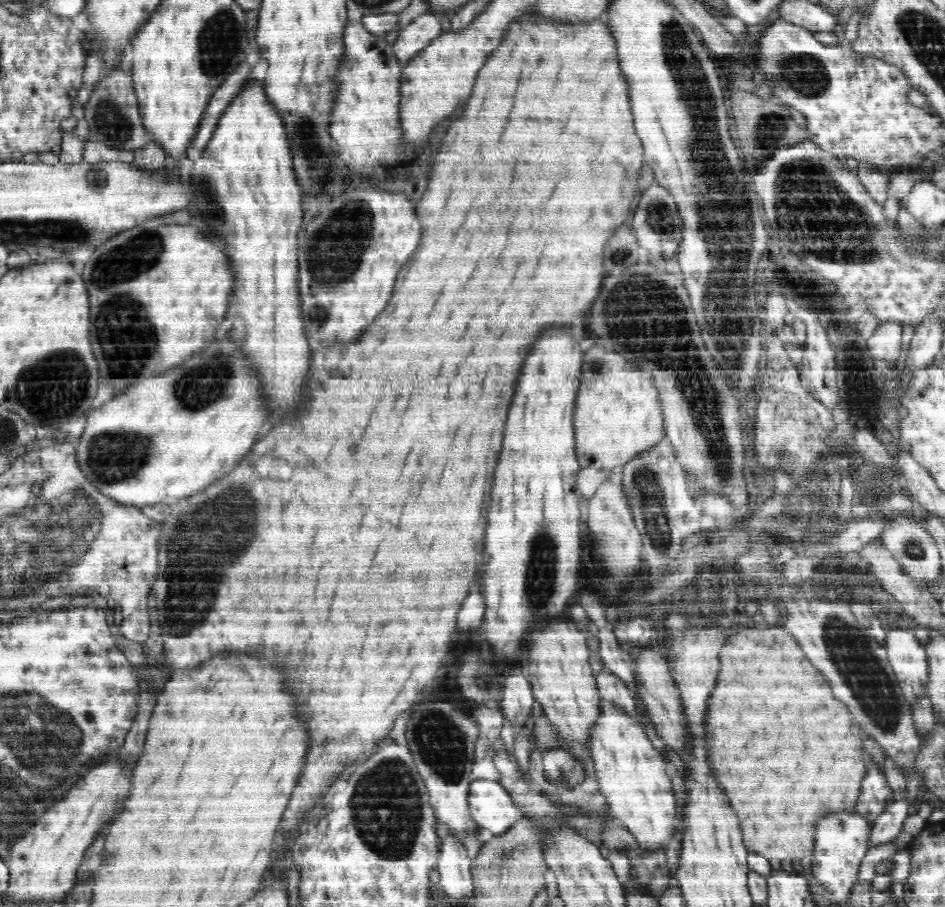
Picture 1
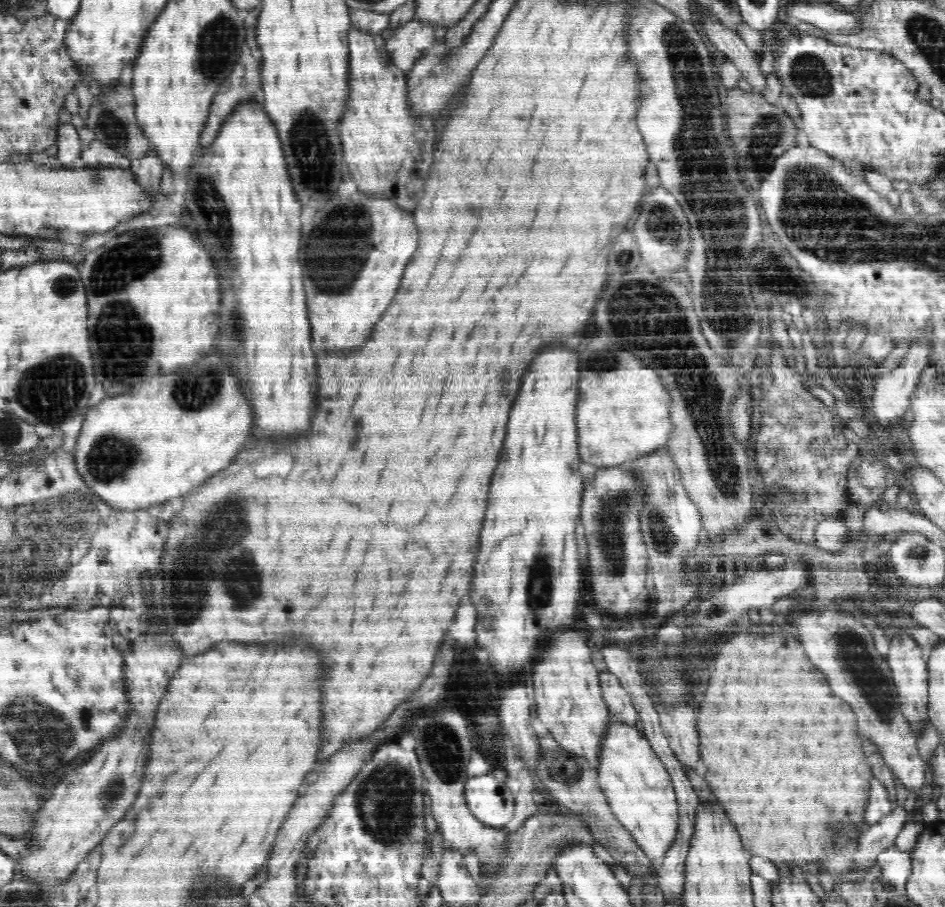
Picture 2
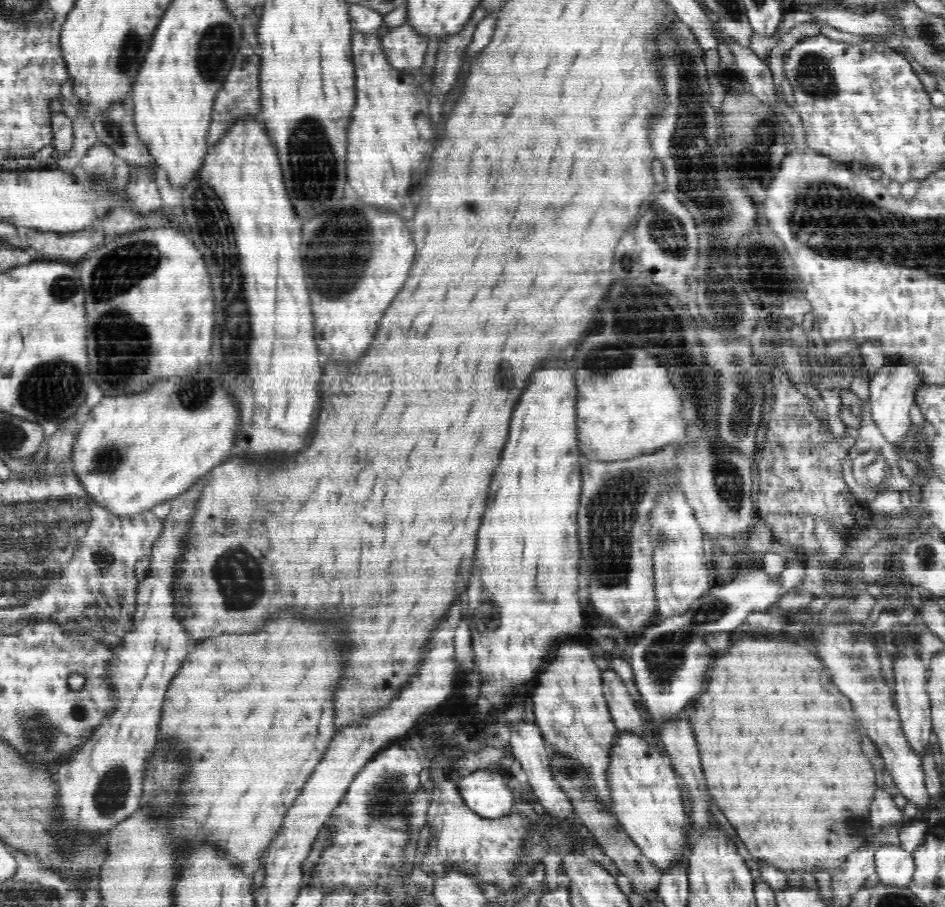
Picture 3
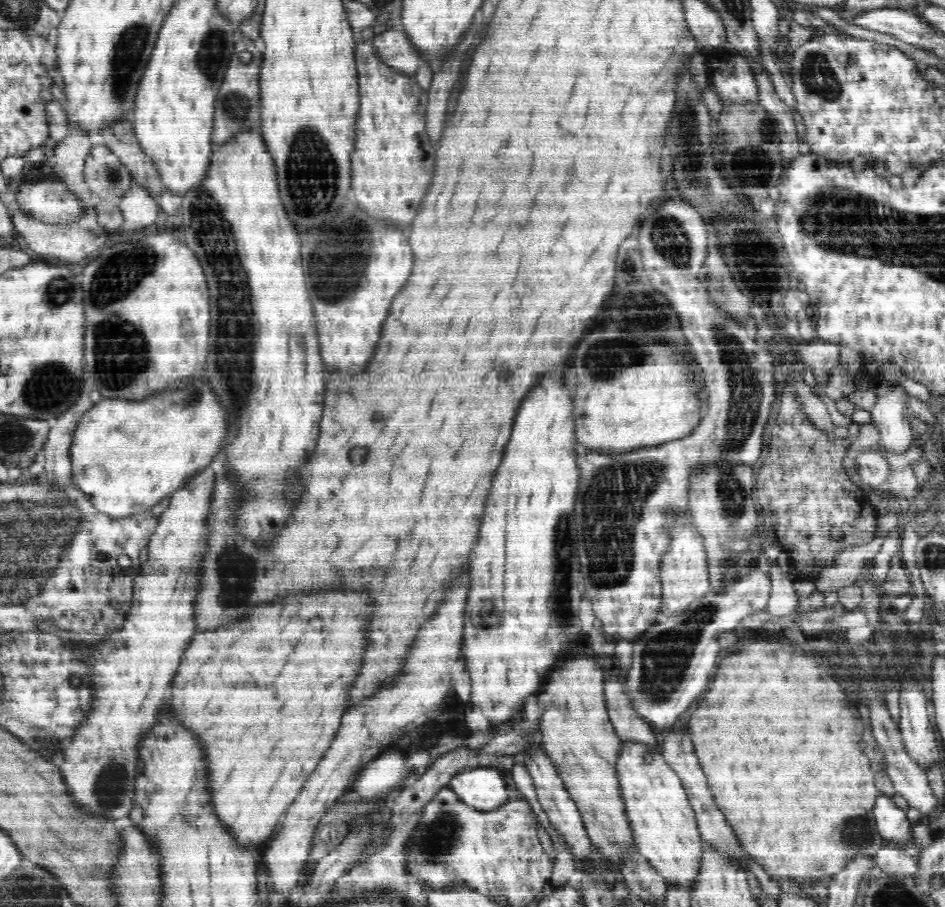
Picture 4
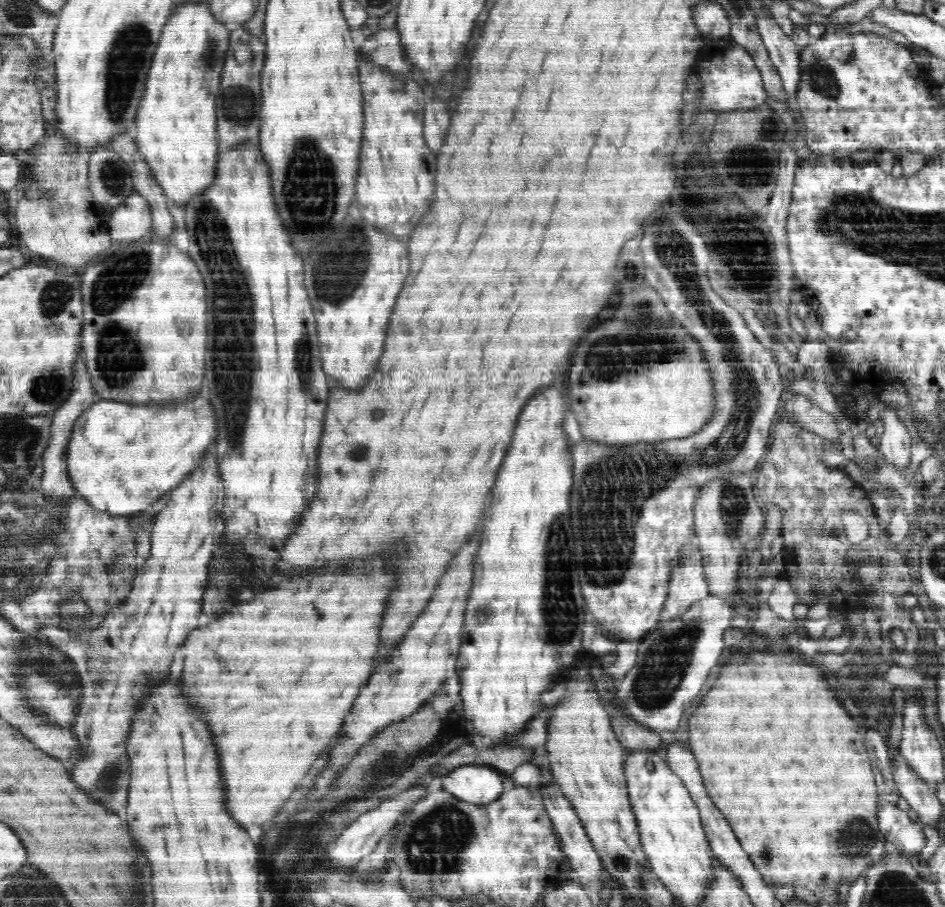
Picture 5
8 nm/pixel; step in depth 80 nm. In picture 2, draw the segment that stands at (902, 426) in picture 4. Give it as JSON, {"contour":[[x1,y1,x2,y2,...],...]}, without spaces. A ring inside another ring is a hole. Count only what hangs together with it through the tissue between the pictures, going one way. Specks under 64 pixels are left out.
{"contour":[[920,342,910,347,901,364,890,374,884,374,886,380,874,381,872,414,884,431,902,420,910,406,910,395,918,384,920,374,928,367,927,346]]}

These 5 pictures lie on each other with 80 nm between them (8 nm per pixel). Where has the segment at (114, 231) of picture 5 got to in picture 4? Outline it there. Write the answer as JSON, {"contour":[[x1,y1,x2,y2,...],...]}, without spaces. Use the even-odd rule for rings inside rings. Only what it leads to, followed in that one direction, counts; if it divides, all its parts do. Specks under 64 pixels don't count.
{"contour":[[133,182,120,202,120,210,126,220,126,224,122,226,122,232,136,232,146,226,153,226,152,222,156,223,159,208,156,200,151,198,142,186]]}

